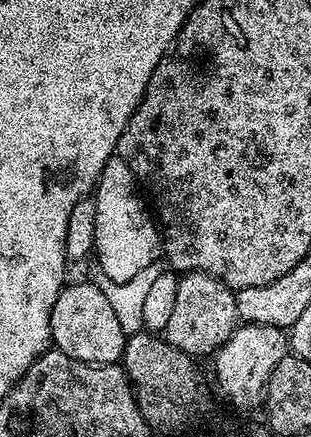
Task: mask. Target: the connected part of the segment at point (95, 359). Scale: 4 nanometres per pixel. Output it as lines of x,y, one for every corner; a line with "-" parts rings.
67,283
56,298
56,306
52,306
50,338
53,347
73,360
99,366
118,364
122,359
127,335
120,326
120,318
116,318
116,310
112,310
112,302
108,302
97,283

